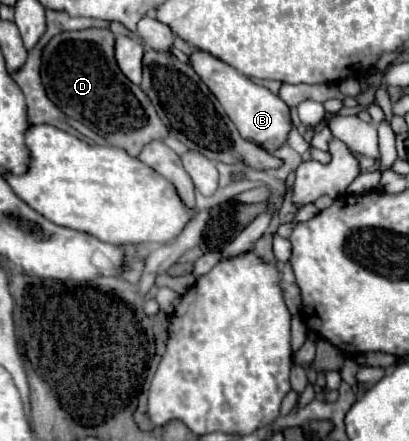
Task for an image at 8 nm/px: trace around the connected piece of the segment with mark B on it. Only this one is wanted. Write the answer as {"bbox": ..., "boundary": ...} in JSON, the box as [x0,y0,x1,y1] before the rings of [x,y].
{"bbox":[190,49,292,151],"boundary":[[[194,49],[194,53],[190,55],[190,65],[198,73],[198,77],[210,87],[214,97],[222,103],[226,115],[232,119],[232,123],[236,125],[236,129],[244,139],[260,145],[266,151],[274,151],[286,143],[292,121],[288,105],[278,95],[274,95],[262,85],[256,85],[250,77],[242,75],[240,71],[236,71],[234,67],[216,59],[210,53]]]}

